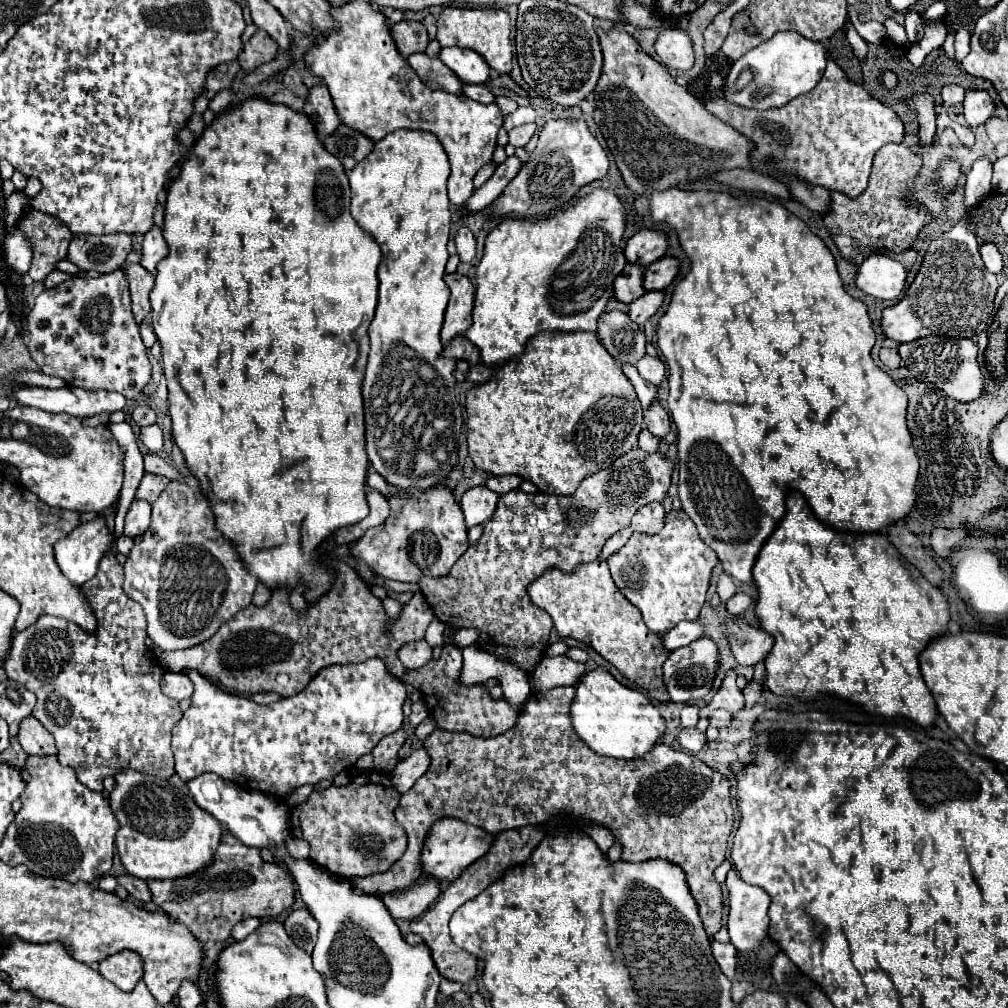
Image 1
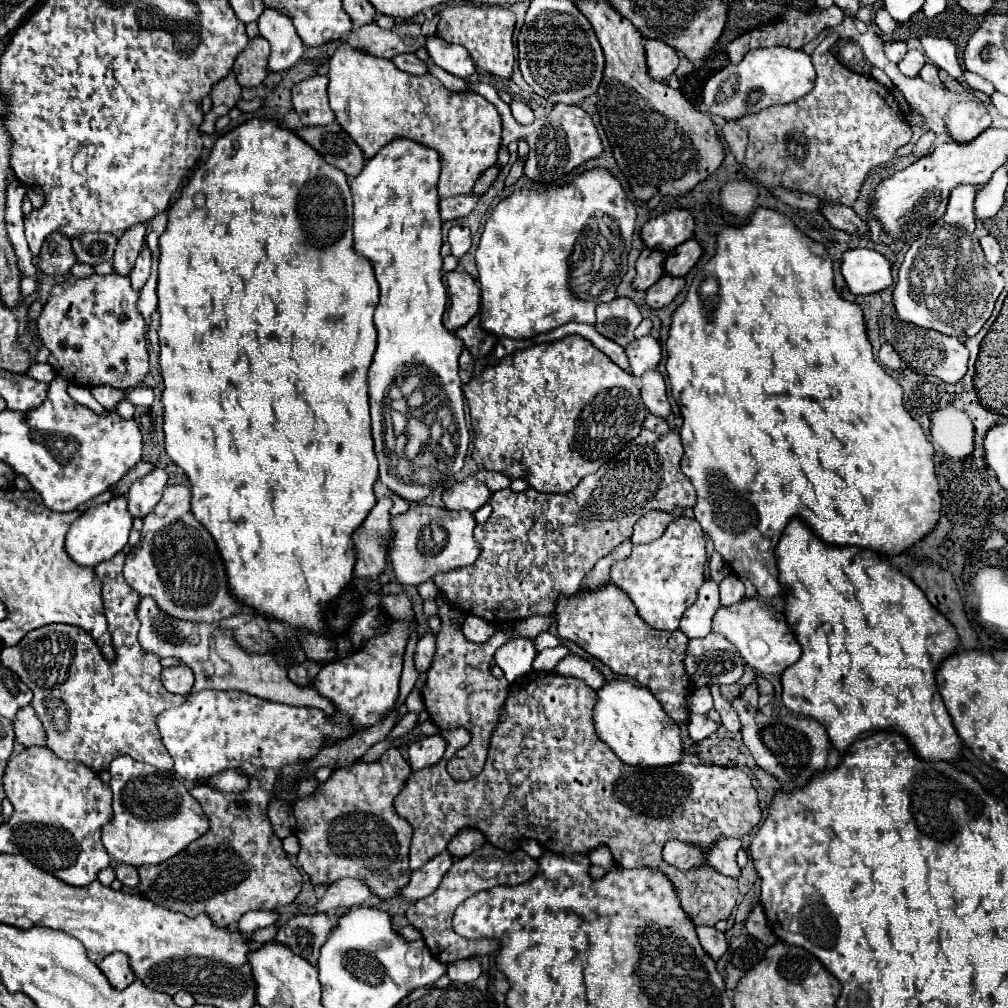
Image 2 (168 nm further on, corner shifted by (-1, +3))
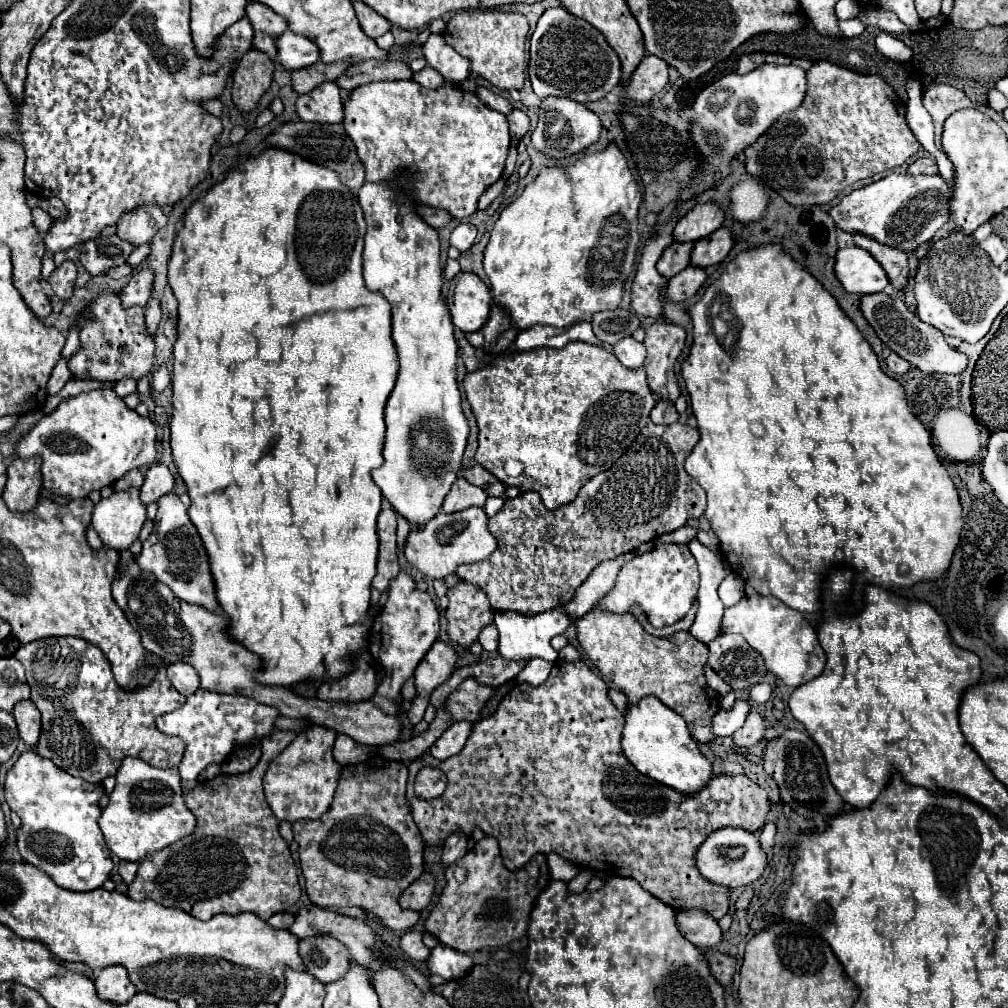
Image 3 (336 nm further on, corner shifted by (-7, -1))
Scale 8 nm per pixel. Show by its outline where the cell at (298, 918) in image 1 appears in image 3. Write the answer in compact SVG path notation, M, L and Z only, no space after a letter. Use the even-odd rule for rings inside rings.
M330 936L300 940L300 956L312 974L322 984L340 980L350 970L350 954L338 940Z

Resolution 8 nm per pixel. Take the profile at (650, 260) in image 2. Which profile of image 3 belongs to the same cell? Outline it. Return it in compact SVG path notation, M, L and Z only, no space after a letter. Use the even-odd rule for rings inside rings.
M674 242L674 244L670 244L662 252L662 256L660 256L658 264L656 264L658 272L662 276L666 276L666 278L672 278L674 274L682 272L690 264L692 248L694 248L694 242Z

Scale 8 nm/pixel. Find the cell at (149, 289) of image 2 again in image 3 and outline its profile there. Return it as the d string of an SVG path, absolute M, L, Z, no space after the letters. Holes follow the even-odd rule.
M150 300L150 302L148 302L148 312L146 312L146 328L148 328L150 336L156 336L156 330L158 330L160 318L162 318L160 302L158 302L158 300Z

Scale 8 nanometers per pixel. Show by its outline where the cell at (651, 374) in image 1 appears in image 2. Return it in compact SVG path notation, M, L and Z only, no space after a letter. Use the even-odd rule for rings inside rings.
M642 336L634 340L634 344L628 344L626 354L630 354L630 366L634 376L642 376L648 370L656 370L662 360L660 344L652 336Z

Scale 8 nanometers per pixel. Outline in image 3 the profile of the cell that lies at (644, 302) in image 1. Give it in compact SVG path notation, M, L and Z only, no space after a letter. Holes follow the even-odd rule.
M688 266L686 270L682 270L680 274L672 276L666 288L666 298L674 300L674 302L684 302L688 298L692 298L700 286L706 282L706 272L704 268L698 266Z

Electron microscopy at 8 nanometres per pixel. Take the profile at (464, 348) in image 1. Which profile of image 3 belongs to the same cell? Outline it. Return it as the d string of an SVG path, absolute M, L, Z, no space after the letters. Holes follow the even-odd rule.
M494 304L484 328L468 334L468 342L472 342L472 346L476 348L484 348L488 354L502 354L510 348L516 336L518 328L512 324L510 314L498 304Z

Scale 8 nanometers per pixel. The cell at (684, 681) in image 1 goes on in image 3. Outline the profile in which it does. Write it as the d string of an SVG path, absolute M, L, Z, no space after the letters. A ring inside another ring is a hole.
M720 634L708 644L708 664L732 690L750 688L768 674L764 658L738 634Z

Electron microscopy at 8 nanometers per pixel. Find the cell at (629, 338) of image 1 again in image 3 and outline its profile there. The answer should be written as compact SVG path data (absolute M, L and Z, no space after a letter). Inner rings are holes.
M622 308L596 312L592 316L590 324L592 324L596 338L606 346L616 344L616 340L620 340L624 336L632 336L632 332L636 328L640 328L638 316L634 312L628 312L628 310L622 310Z

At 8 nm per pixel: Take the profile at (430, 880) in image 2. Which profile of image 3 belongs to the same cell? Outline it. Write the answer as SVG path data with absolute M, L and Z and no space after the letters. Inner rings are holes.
M454 832L446 838L446 844L444 844L444 852L442 852L442 862L444 866L456 862L460 856L464 856L464 852L468 850L468 836L460 834L460 832Z

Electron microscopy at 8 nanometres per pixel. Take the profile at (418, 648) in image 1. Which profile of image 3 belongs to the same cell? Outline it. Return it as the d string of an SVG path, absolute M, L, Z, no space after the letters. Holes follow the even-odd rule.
M436 640L430 652L426 652L424 660L420 660L414 672L416 698L412 700L412 708L408 712L408 718L412 724L418 724L422 720L424 710L430 702L430 694L452 676L456 660L458 660L456 650L442 640Z

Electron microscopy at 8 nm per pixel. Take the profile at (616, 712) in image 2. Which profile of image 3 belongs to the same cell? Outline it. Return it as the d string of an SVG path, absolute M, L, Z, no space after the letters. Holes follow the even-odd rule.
M648 696L638 704L630 704L624 718L626 724L622 732L622 752L638 768L638 772L688 796L700 792L712 780L712 762L698 750L698 744L692 740L680 714L668 710L654 696Z

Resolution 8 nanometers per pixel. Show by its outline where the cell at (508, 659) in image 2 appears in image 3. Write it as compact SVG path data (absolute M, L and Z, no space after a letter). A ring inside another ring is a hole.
M564 606L558 608L550 608L538 616L524 616L512 610L506 612L496 612L494 624L500 630L500 646L498 652L508 658L508 660L520 660L520 658L554 658L554 662L558 660L558 652L550 646L550 640L556 634L564 634L568 630L568 626L574 622L574 616L566 612Z

